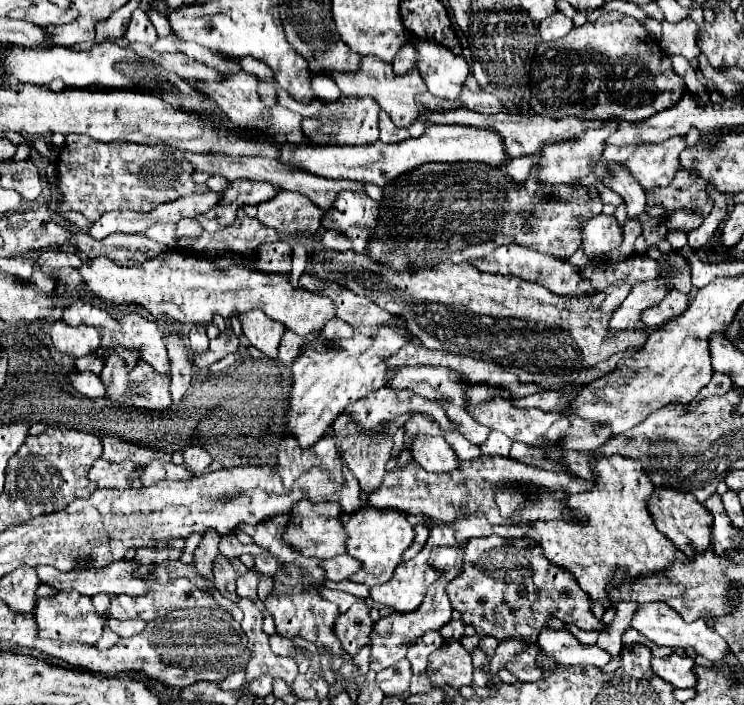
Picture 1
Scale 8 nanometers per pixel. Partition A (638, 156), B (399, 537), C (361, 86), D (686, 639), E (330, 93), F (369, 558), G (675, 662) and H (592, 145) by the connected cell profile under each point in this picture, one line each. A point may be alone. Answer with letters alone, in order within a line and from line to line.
A
B F
C
D
E
G
H

